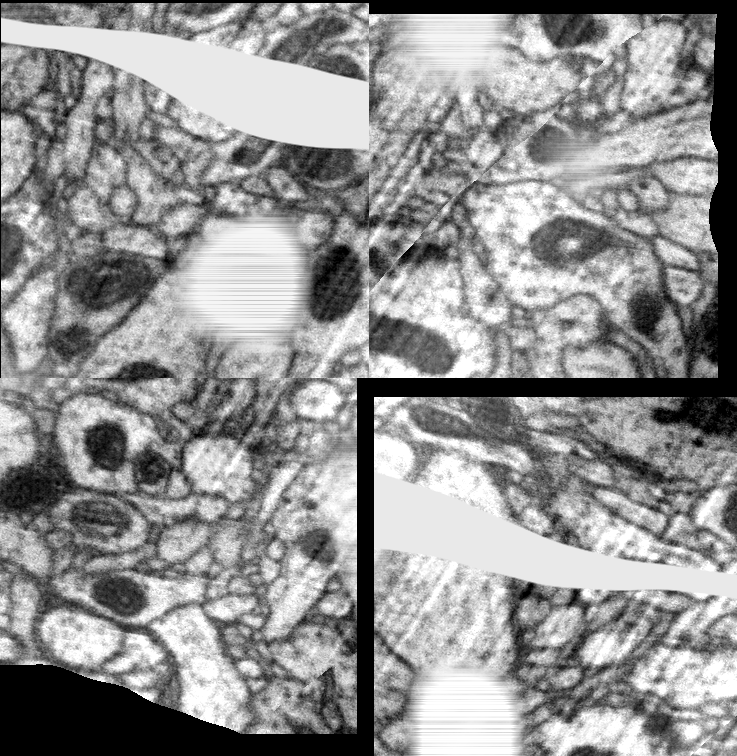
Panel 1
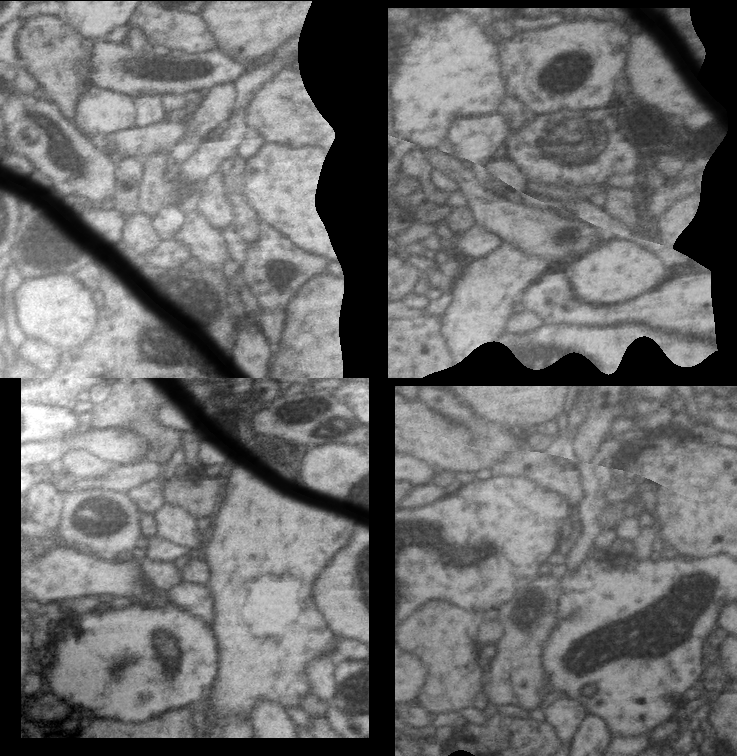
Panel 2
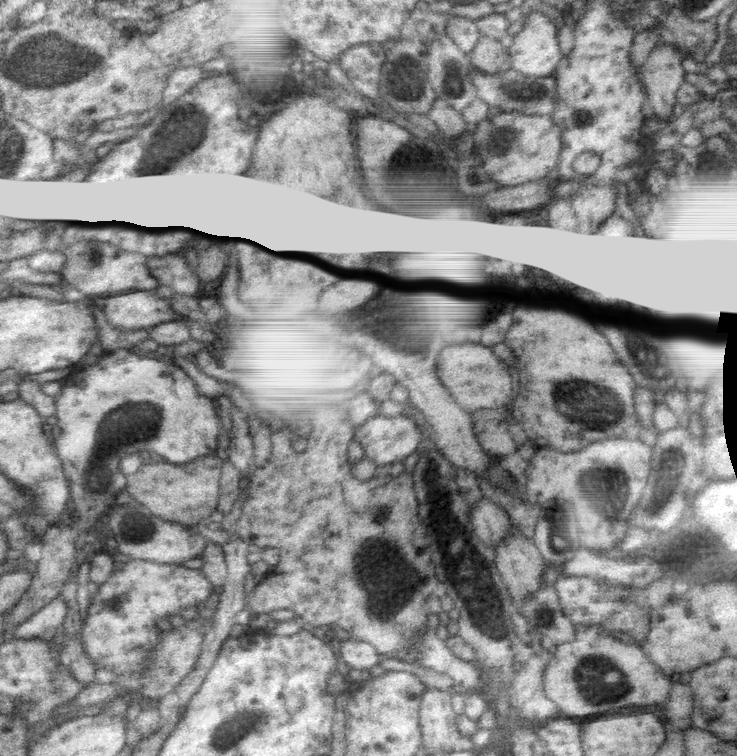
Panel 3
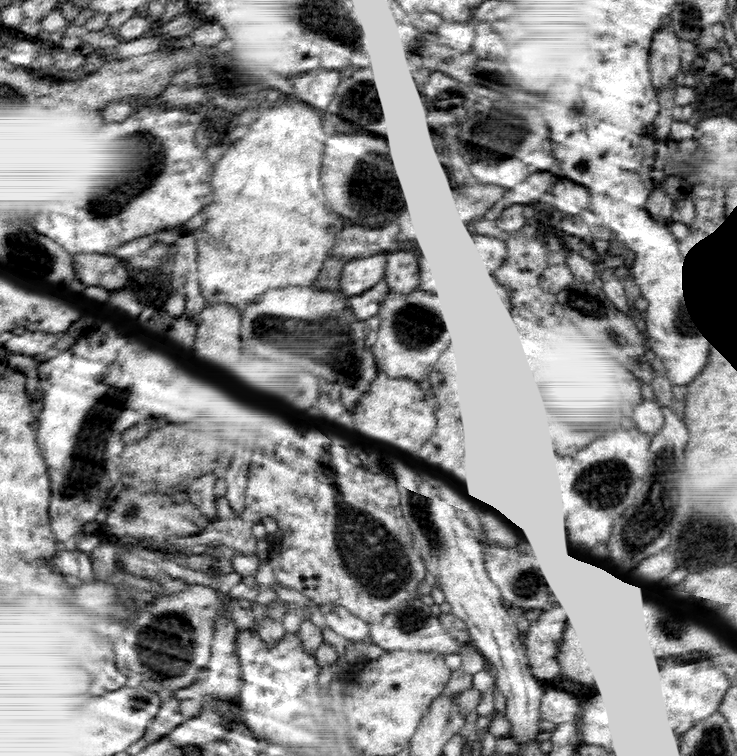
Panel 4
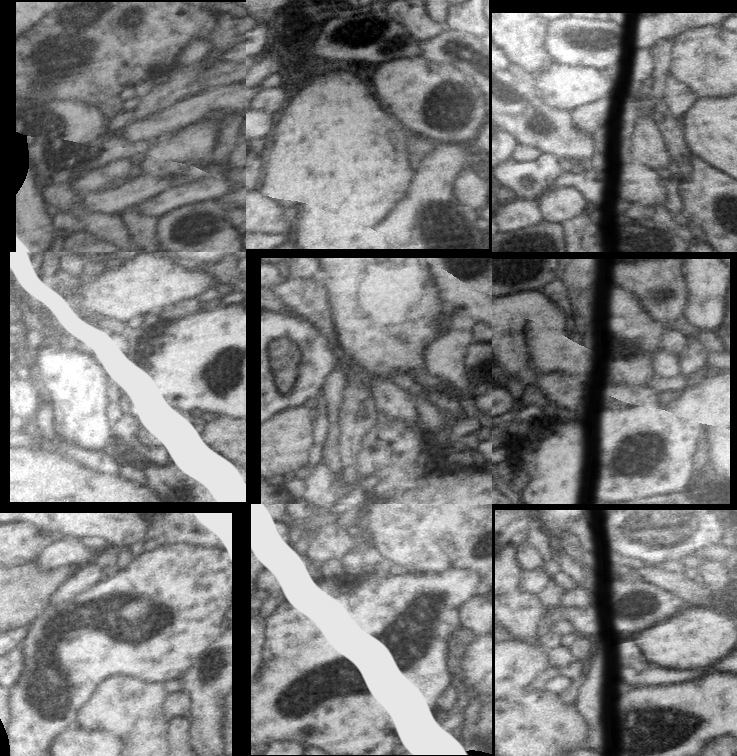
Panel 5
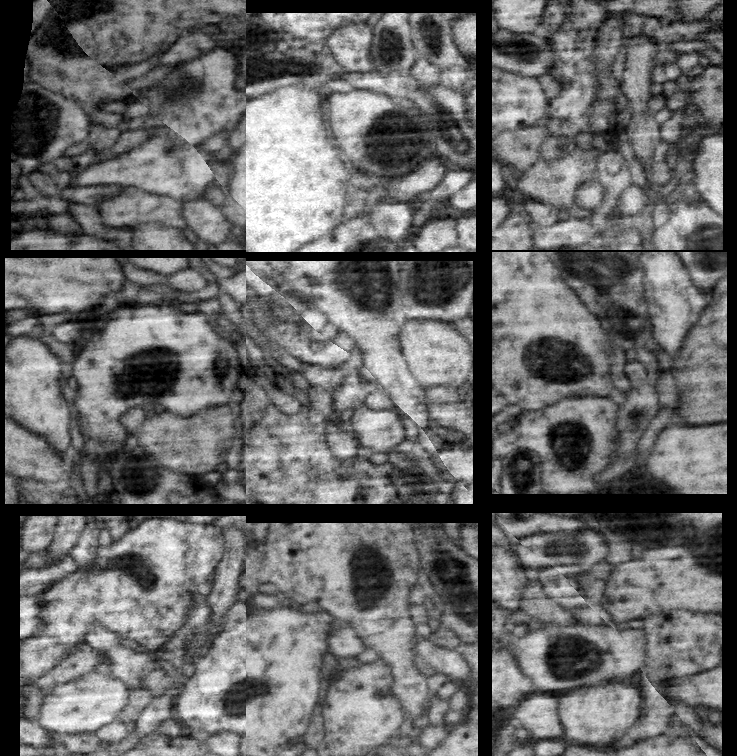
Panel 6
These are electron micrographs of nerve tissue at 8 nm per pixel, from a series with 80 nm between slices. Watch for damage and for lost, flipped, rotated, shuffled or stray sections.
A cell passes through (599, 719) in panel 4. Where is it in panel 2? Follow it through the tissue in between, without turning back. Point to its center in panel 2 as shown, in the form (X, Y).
(615, 272)

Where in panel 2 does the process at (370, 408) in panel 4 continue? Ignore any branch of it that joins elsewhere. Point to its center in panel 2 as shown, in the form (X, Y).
(54, 308)

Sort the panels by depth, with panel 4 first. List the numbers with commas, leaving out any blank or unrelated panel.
4, 3, 6, 1, 5, 2

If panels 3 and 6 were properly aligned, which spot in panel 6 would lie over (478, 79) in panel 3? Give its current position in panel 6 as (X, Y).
(460, 48)

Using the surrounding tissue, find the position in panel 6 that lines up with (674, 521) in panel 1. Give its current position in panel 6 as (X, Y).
(112, 138)

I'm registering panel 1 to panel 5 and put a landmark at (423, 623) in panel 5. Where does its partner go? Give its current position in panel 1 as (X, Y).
(369, 272)

